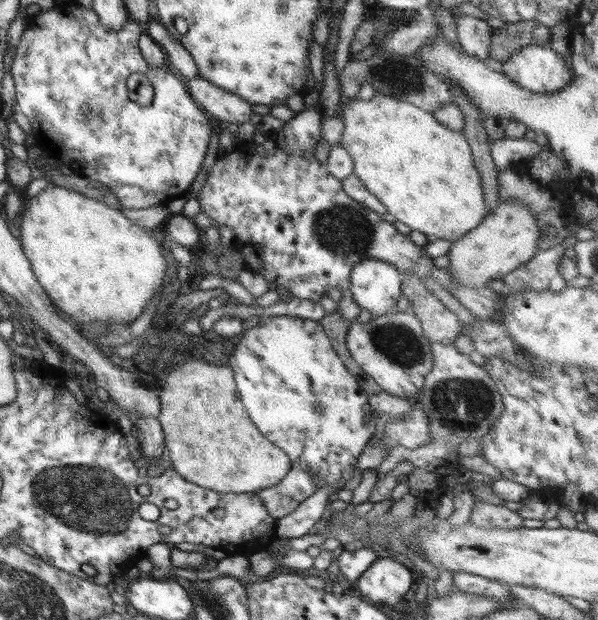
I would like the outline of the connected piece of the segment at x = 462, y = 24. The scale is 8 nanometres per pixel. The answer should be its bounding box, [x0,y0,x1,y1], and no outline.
[457,16,494,62]

